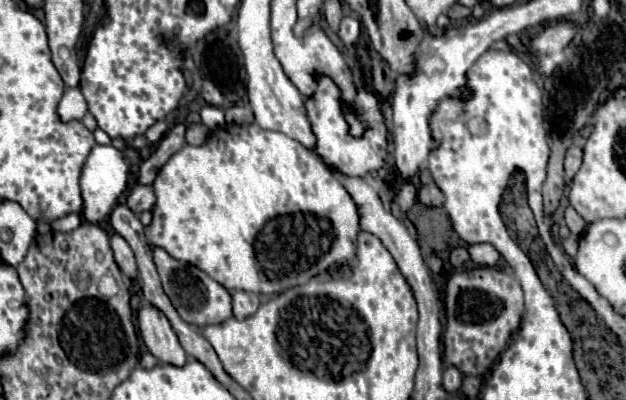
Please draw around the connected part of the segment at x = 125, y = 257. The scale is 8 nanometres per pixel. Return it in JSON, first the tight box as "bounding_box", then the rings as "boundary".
{"bounding_box":[110,234,138,278],"boundary":[[[114,234],[110,238],[110,244],[112,244],[112,252],[114,252],[114,258],[116,258],[116,264],[120,266],[120,270],[128,278],[136,278],[138,270],[136,270],[136,260],[134,260],[134,252],[132,252],[130,244],[118,234]]]}

